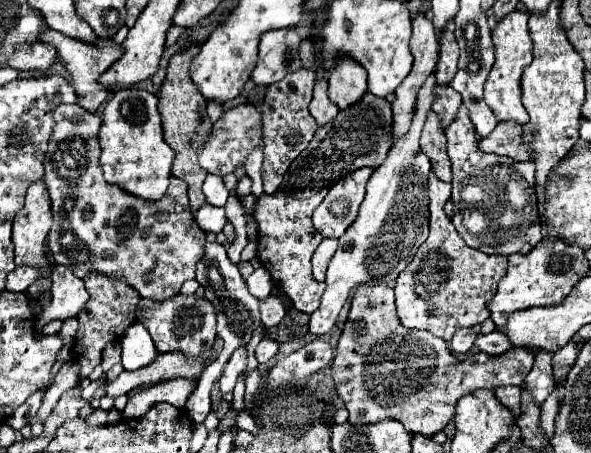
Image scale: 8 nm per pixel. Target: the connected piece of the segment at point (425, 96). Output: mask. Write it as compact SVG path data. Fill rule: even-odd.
M430 75L424 87L418 93L416 113L410 131L398 139L386 161L374 171L366 187L366 199L360 207L360 213L346 229L346 233L338 239L338 251L334 253L332 261L328 263L326 273L326 291L322 295L320 307L312 313L310 319L310 333L324 335L328 333L338 315L342 305L348 299L348 293L360 283L392 283L396 281L398 273L414 259L418 247L428 237L428 173L430 173L430 159L420 151L420 131L424 127L426 115L432 109L436 77Z

